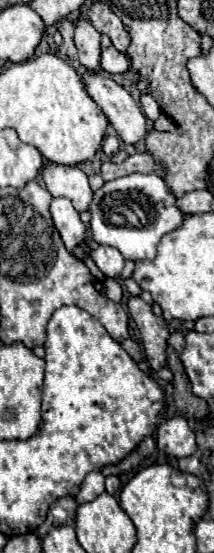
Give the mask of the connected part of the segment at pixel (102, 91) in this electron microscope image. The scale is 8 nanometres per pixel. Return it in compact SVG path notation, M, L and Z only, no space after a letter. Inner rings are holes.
M86 71L82 75L86 93L108 117L110 125L122 137L124 143L138 143L146 135L146 117L140 111L140 105L130 97L130 93L114 83L108 75L98 71Z

